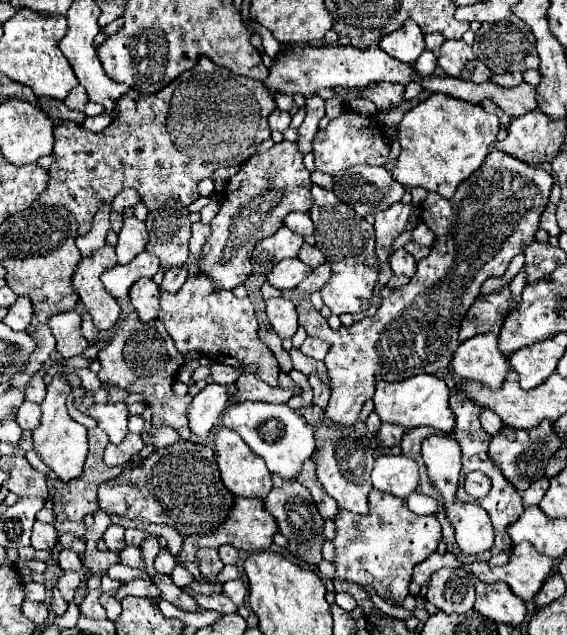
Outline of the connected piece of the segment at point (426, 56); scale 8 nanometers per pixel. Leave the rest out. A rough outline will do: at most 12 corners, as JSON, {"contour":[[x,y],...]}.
{"contour":[[424,50],[416,60],[416,76],[430,76],[436,56]]}

